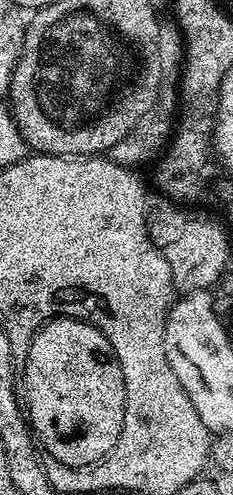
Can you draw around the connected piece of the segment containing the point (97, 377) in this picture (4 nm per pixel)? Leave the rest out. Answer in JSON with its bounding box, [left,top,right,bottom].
[22,318,125,469]

